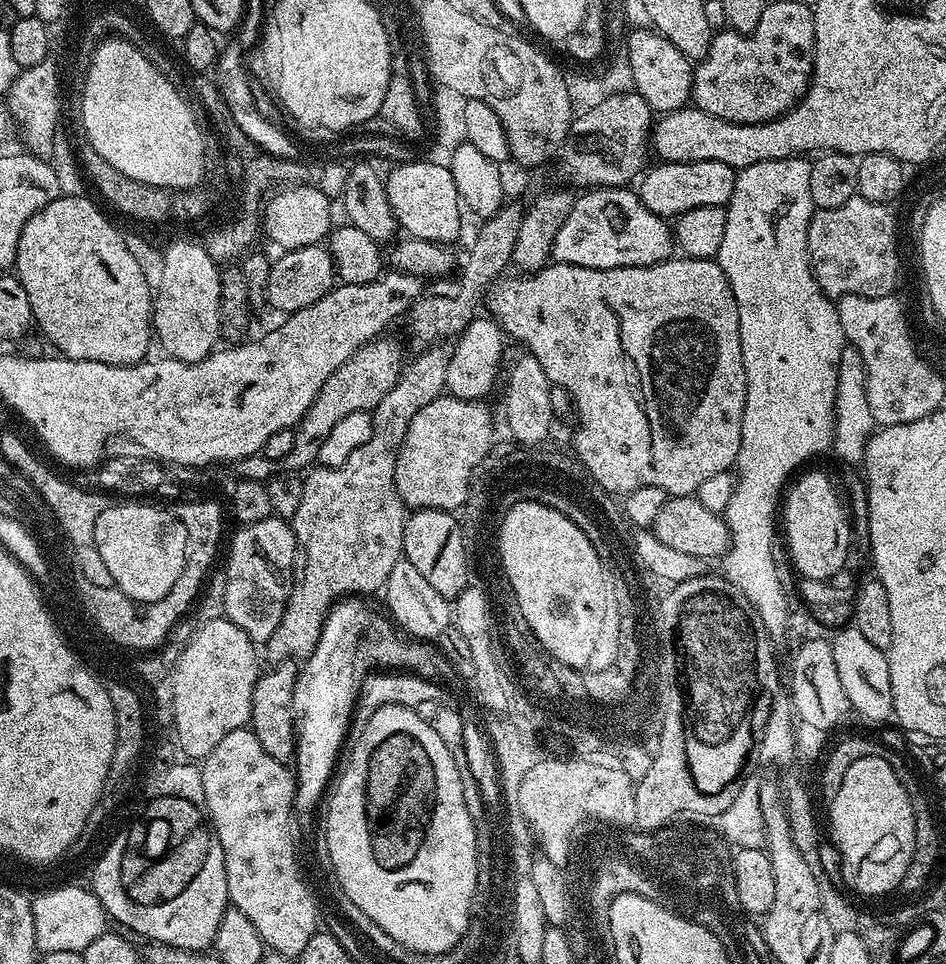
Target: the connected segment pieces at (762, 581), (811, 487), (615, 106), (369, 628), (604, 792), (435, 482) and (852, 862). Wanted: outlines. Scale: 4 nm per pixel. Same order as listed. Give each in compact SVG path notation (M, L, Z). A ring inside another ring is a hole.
M789 156L787 160L771 160L770 162L754 162L754 166L746 166L736 172L736 181L732 196L726 205L726 235L722 238L722 246L714 257L720 269L726 274L730 282L730 290L734 290L734 302L738 306L738 322L740 323L740 337L742 338L742 362L746 366L746 406L742 414L742 442L736 455L734 465L735 484L733 494L729 500L728 508L722 513L724 522L730 533L730 547L723 557L722 574L738 590L750 598L754 610L768 627L768 634L779 638L784 632L784 623L788 620L788 596L784 593L784 584L780 581L780 572L776 569L776 560L772 557L772 539L778 536L778 505L782 500L782 493L789 483L788 475L799 464L807 462L811 456L819 452L828 452L832 447L832 431L836 421L836 391L838 390L838 362L842 358L842 350L846 346L842 322L838 322L838 314L833 297L827 296L818 286L812 273L812 264L808 261L808 227L812 221L814 205L810 198L810 170L811 163L799 156Z
M808 472L794 484L782 500L782 536L788 539L792 564L803 578L832 580L843 570L848 560L848 547L852 544L852 528L848 525L844 504L831 478L824 472Z
M633 90L614 94L583 111L572 121L570 147L563 153L564 172L569 182L577 184L580 190L631 185L631 180L635 181L645 171L644 159L650 156L652 108Z
M345 598L332 605L318 638L318 646L314 646L314 650L303 661L300 677L296 679L292 703L292 713L296 715L294 807L302 818L316 810L325 799L326 789L333 779L336 751L340 743L345 743L350 731L356 695L360 693L360 683L368 677L369 671L423 669L420 667L424 664L425 645L409 642L397 631L387 615L376 616L375 610L364 604L367 603L360 598Z
M569 758L570 760L537 759L534 766L527 771L522 784L514 795L514 801L534 839L540 843L543 859L557 864L564 857L568 849L569 833L579 821L593 820L598 824L625 824L635 820L635 792L633 777L625 769L607 769L605 766L588 764L584 760Z
M441 394L414 414L394 466L394 486L405 509L433 508L455 513L462 508L484 449L490 450L494 443L492 412L486 405Z
M887 755L858 758L843 775L842 784L827 807L826 828L832 831L832 840L840 851L840 876L846 889L854 892L860 887L860 896L876 898L885 888L892 887L908 862L912 849L912 813L901 785Z

